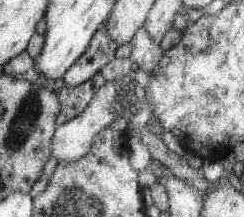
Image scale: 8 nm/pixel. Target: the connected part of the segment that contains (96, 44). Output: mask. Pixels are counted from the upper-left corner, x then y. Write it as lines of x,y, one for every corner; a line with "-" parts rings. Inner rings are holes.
104,25
92,38
89,50
67,71
64,81
72,87
78,87
94,75
102,71
102,68
116,57
118,44
108,35

